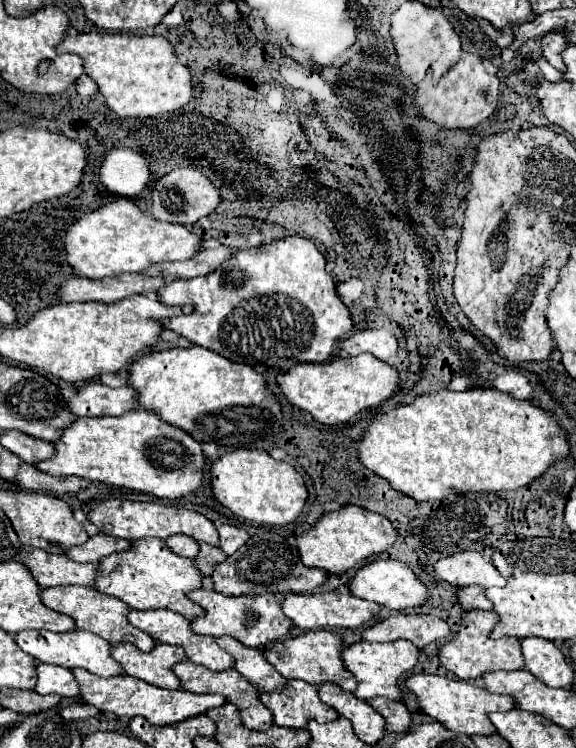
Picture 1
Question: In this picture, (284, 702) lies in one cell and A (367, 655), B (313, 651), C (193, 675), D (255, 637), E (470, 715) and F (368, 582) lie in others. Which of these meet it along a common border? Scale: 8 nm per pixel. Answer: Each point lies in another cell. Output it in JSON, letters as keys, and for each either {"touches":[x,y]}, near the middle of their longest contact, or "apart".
{"A":"apart","B":{"touches":[302,680]},"C":{"touches":[267,707]},"D":"apart","E":"apart","F":"apart"}

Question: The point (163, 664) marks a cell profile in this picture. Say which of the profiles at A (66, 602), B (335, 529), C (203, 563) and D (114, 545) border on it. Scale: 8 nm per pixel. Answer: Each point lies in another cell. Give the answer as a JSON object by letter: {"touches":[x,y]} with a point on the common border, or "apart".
{"A":{"touches":[136,646]},"B":"apart","C":"apart","D":"apart"}

